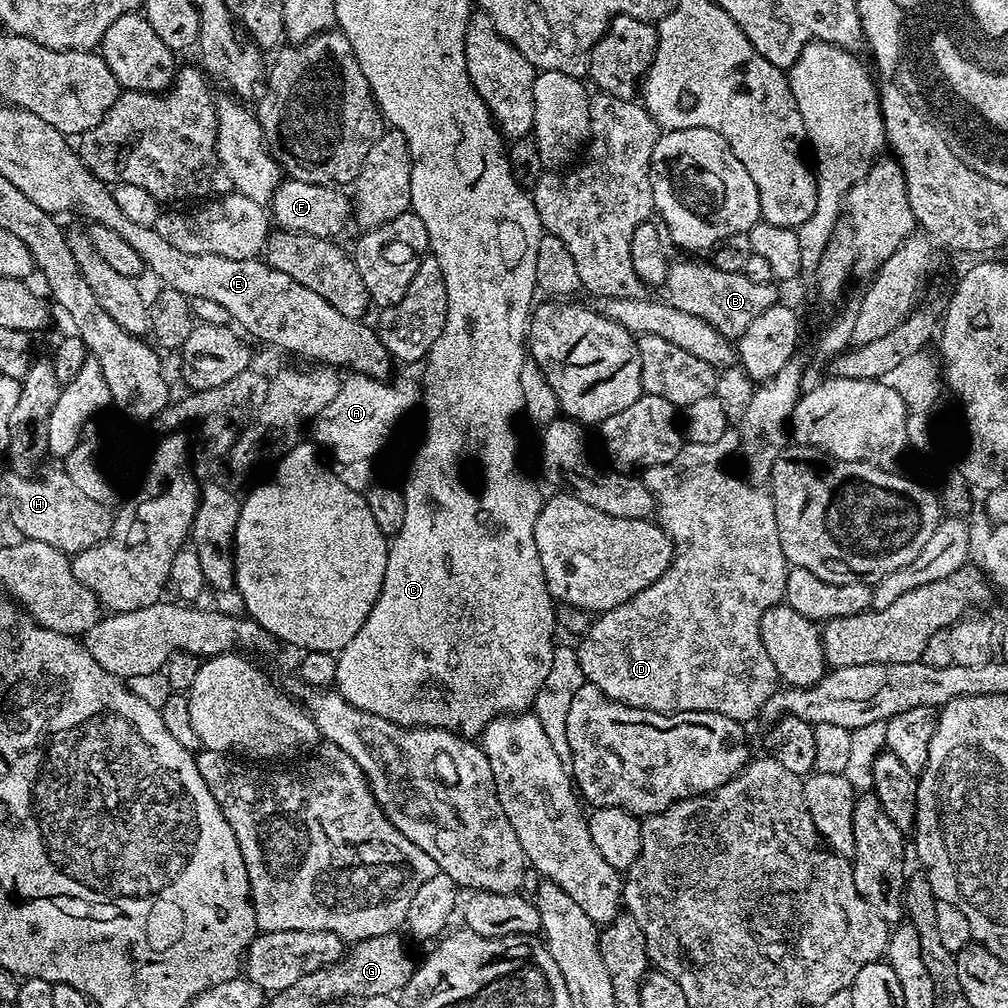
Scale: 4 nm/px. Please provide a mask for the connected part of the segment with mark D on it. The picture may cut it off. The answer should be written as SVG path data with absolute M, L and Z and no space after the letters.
M729 430L718 438L718 442L710 442L710 446L685 443L679 456L671 464L659 464L653 468L643 469L644 485L652 492L656 500L655 519L660 528L672 540L674 555L670 566L646 590L634 594L622 606L614 606L608 612L601 612L591 621L587 632L579 637L580 645L576 644L576 662L585 681L594 685L602 694L610 699L622 702L626 706L634 706L642 710L655 712L717 712L741 722L749 722L761 715L765 702L778 690L778 677L774 670L774 662L770 662L770 654L766 654L766 646L762 642L760 627L762 614L775 604L784 600L786 578L790 567L787 558L782 554L782 542L778 542L778 522L774 518L774 502L767 491L751 488L747 479L739 480L732 472L724 469L724 459L738 448L738 437L735 431Z

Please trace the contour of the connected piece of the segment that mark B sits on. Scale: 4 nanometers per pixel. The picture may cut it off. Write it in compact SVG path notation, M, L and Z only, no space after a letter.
M684 258L671 265L668 270L668 282L666 285L667 303L673 304L685 314L692 314L694 318L700 318L710 322L718 330L718 334L729 338L739 338L762 314L764 310L770 310L770 306L778 303L775 283L762 285L750 282L743 272L727 272L718 270L711 262L702 261L700 258Z

